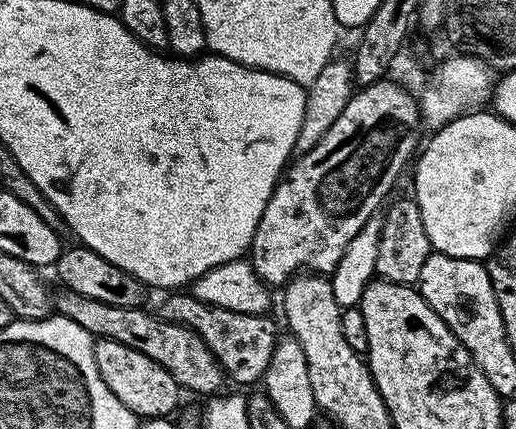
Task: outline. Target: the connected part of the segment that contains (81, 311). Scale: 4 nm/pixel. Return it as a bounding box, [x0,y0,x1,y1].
[54,287,226,398]

